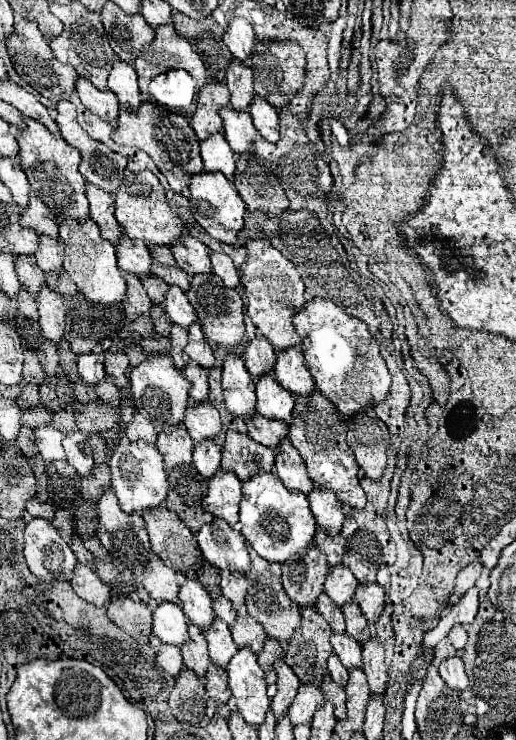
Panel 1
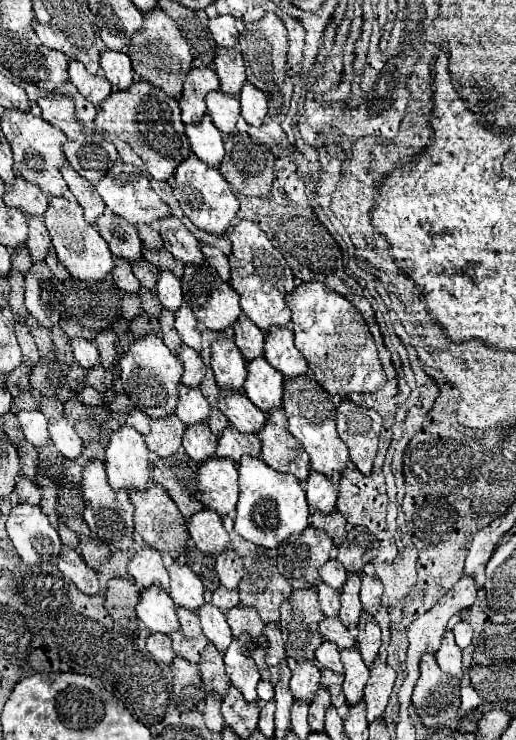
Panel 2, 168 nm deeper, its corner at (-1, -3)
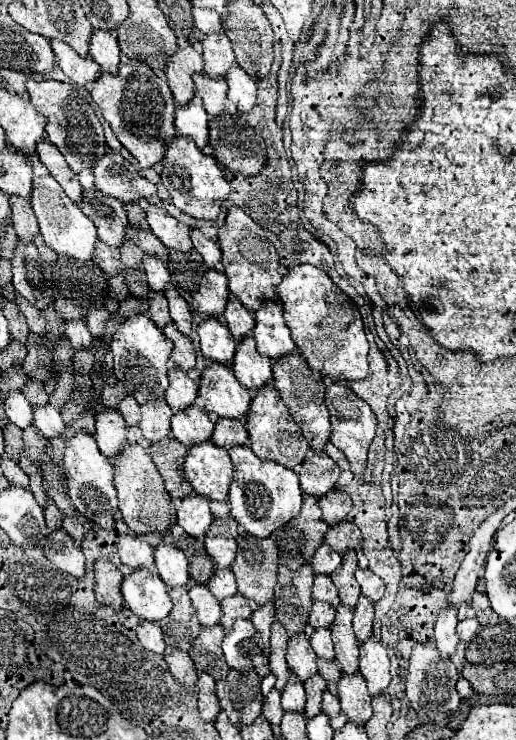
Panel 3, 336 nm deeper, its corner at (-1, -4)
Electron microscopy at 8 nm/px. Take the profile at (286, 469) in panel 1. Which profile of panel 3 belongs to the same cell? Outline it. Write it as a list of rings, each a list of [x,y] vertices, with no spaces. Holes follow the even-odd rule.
[[[265,384],[253,394],[247,416],[245,416],[245,428],[249,434],[249,446],[259,458],[279,462],[291,470],[297,470],[297,466],[301,466],[305,452],[309,448],[307,438],[303,436],[303,432],[295,424],[295,420],[291,420],[291,414],[287,410],[287,406],[281,402],[273,384]]]

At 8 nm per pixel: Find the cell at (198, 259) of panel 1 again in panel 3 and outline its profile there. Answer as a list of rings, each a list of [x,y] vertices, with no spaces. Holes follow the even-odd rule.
[[[151,204],[145,214],[147,214],[145,218],[149,222],[149,228],[167,248],[173,248],[179,252],[191,252],[193,250],[193,244],[189,238],[191,230],[185,224],[181,224],[179,220],[175,220],[167,210]]]

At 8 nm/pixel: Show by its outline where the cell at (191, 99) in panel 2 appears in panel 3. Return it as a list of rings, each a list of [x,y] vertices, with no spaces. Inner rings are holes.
[[[179,46],[175,54],[167,56],[165,62],[169,90],[177,104],[185,104],[195,92],[195,86],[191,84],[191,72],[203,72],[203,58],[193,46]]]

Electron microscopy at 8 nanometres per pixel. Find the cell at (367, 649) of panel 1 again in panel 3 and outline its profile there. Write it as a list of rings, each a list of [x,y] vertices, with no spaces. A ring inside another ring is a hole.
[[[359,596],[355,604],[355,616],[353,616],[353,632],[357,640],[367,640],[371,636],[371,626],[373,626],[373,602],[367,600],[365,596]]]

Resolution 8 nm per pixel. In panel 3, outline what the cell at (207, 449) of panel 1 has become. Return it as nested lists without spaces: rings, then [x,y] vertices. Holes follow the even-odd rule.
[[[191,404],[189,408],[179,410],[171,416],[173,438],[179,440],[181,444],[185,444],[187,448],[191,448],[193,444],[199,444],[199,442],[207,442],[211,438],[213,426],[215,424],[211,422],[209,414],[197,404]]]

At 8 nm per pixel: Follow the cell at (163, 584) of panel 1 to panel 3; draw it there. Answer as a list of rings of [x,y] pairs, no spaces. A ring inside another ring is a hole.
[[[123,534],[117,540],[117,552],[121,556],[121,562],[131,566],[131,568],[141,568],[153,566],[153,548],[139,536],[129,536]]]

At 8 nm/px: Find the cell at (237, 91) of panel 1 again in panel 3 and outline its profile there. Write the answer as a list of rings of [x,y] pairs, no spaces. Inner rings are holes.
[[[207,34],[201,40],[203,46],[203,70],[209,76],[225,76],[227,68],[235,64],[231,42],[225,34]]]

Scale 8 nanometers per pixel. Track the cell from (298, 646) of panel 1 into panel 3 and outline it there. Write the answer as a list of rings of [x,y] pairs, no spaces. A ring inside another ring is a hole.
[[[279,564],[277,568],[277,584],[275,586],[275,618],[285,626],[289,636],[297,632],[305,632],[307,616],[311,612],[311,586],[313,586],[313,570],[309,564],[299,570],[289,570]]]

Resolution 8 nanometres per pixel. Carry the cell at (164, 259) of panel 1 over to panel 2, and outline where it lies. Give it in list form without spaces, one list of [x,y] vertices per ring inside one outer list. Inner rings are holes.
[[[139,225],[139,237],[141,237],[141,243],[145,249],[161,249],[163,247],[163,241],[159,237],[159,231],[153,229],[151,225]]]

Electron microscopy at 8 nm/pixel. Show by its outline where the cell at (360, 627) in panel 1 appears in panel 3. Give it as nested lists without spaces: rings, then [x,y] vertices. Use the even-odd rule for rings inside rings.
[[[347,550],[343,554],[343,562],[341,562],[341,568],[335,570],[331,574],[331,580],[333,584],[337,586],[339,590],[339,598],[343,604],[347,604],[349,608],[355,608],[357,604],[357,598],[361,596],[361,590],[359,590],[359,584],[355,580],[355,568],[357,568],[357,556],[355,556],[355,550]]]

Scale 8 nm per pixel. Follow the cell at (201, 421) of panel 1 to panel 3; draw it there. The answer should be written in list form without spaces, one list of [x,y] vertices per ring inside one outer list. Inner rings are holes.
[[[171,366],[167,378],[169,378],[169,388],[165,392],[165,400],[171,406],[171,410],[177,412],[191,406],[197,398],[197,384],[179,366]]]

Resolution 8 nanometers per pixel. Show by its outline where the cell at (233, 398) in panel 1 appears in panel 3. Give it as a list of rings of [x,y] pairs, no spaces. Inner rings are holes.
[[[215,316],[205,318],[197,326],[197,334],[199,334],[201,352],[207,360],[231,366],[231,360],[237,348],[237,340],[231,336],[231,332],[227,332],[227,326],[219,322],[219,318]]]

